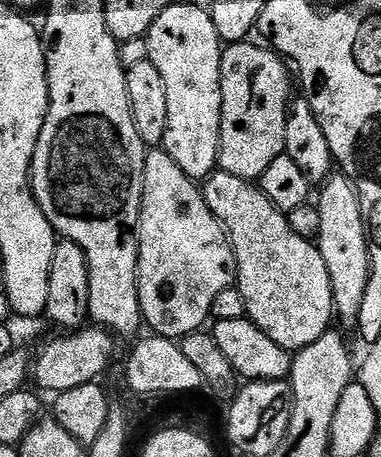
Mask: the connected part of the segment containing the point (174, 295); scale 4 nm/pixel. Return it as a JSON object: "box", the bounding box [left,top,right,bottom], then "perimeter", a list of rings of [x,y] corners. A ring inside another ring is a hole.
{"box":[139,149,237,339],"perimeter":[[[161,149],[148,150],[145,161],[145,173],[143,174],[143,200],[141,201],[141,213],[139,214],[139,311],[143,314],[144,324],[154,334],[162,339],[183,339],[189,333],[200,330],[204,326],[203,322],[211,319],[211,306],[213,300],[223,292],[224,289],[236,286],[237,272],[235,270],[235,254],[231,248],[231,242],[227,239],[226,229],[219,224],[217,217],[209,209],[209,205],[203,199],[202,190],[197,186],[196,180],[190,179],[185,173],[181,173],[181,168],[177,166],[177,161],[169,157]]]}

